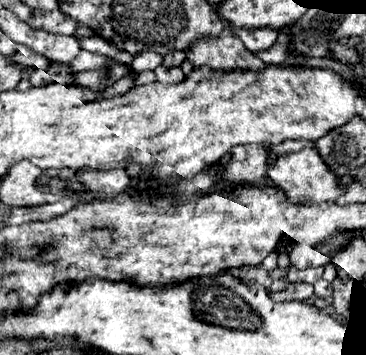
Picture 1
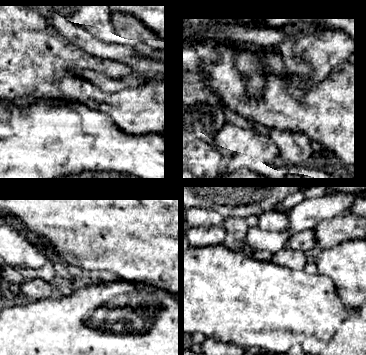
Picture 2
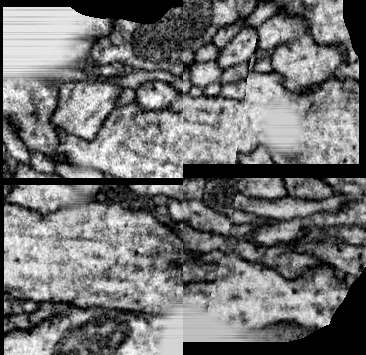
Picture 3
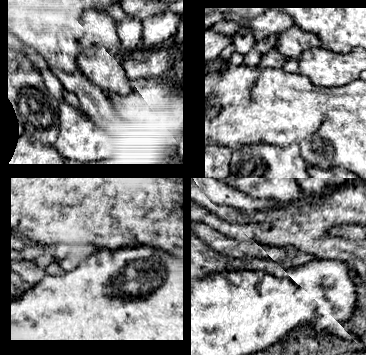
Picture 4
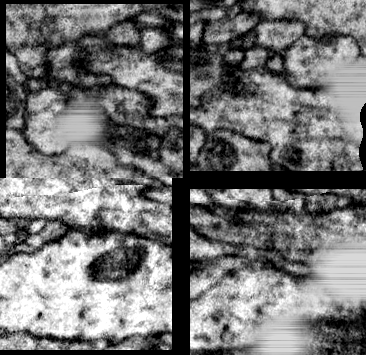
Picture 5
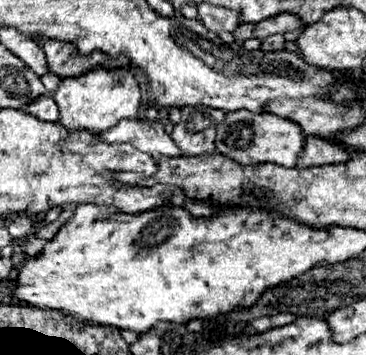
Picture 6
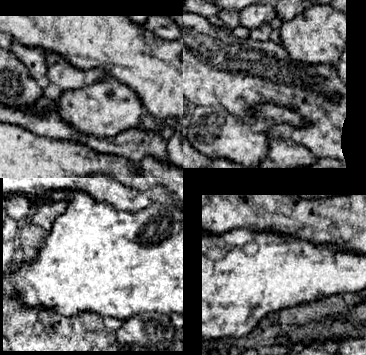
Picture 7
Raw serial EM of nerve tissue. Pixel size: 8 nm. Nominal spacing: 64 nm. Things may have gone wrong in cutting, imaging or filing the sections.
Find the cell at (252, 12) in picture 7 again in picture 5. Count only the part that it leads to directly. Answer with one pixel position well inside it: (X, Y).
(277, 35)

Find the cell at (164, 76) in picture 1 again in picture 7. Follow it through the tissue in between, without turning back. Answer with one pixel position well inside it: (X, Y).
(164, 27)

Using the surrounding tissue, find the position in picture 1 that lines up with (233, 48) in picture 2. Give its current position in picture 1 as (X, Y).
(310, 78)

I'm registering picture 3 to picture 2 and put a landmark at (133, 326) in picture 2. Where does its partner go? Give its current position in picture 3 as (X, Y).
(96, 354)

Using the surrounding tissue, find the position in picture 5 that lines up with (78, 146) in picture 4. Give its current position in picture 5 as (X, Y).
(43, 133)

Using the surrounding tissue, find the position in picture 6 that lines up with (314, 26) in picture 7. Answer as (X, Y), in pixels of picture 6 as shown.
(333, 28)

